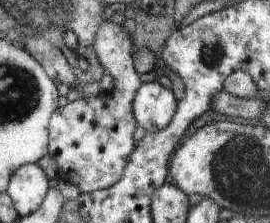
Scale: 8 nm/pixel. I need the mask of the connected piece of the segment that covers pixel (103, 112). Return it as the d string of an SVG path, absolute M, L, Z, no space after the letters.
M112 21L104 22L102 28L98 29L95 38L95 49L93 50L102 66L107 69L108 74L114 78L114 85L110 91L101 91L98 95L88 98L80 97L78 100L69 102L64 107L60 107L50 117L51 120L51 153L49 154L57 164L58 179L63 179L66 183L77 185L81 192L89 193L97 189L105 189L117 184L122 179L126 165L134 153L135 139L135 118L134 109L131 109L132 101L137 95L136 91L142 84L140 75L133 68L133 55L135 49L131 40L131 35L123 26L114 24Z

